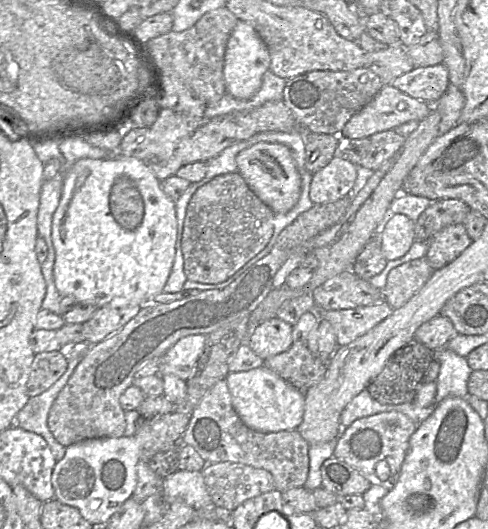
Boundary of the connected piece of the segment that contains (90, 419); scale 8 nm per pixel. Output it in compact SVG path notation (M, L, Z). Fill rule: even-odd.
M358 187L346 196L329 203L314 205L300 213L279 235L274 248L263 258L246 264L223 283L202 284L186 281L184 296L167 303L141 303L138 314L117 332L94 344L77 365L66 385L58 393L48 416L48 427L55 439L64 445L90 438L122 437L126 429L125 411L120 403L123 392L135 380L139 368L147 361L161 359L181 338L209 334L211 328L226 317L242 310L253 311L273 289L275 274L287 259L283 249L300 243L338 223L350 207Z

